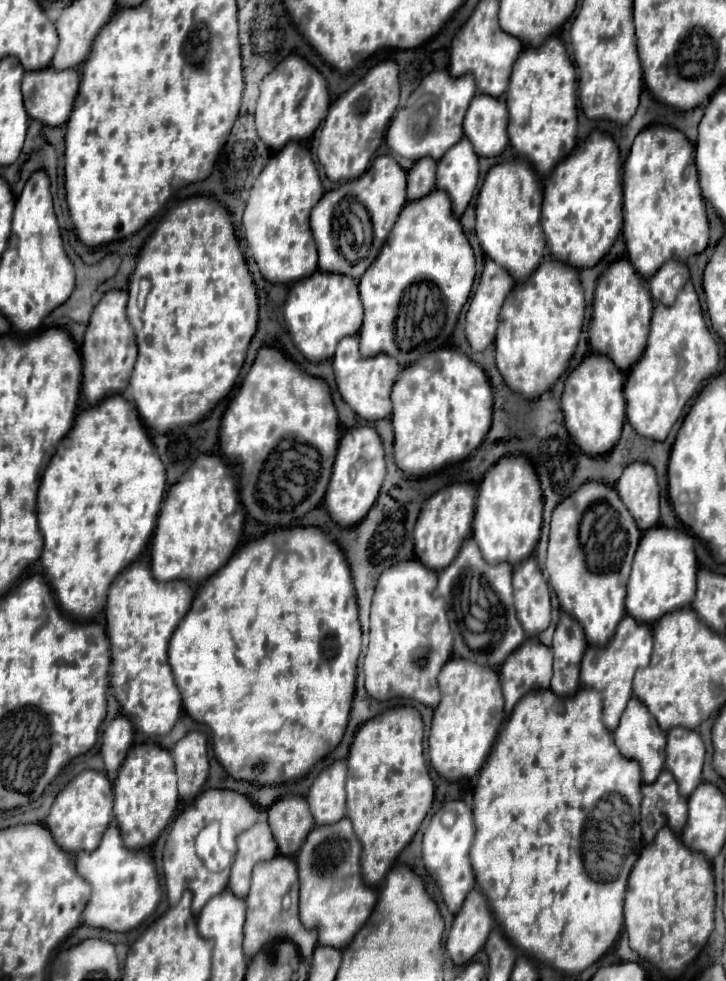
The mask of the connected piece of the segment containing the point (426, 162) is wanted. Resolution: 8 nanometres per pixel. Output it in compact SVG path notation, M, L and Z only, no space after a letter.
M430 156L414 162L414 166L408 170L408 200L420 200L434 190L436 164L438 162Z

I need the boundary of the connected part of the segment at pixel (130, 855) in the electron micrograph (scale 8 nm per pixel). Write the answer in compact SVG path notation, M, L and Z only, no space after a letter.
M110 824L104 832L100 846L94 852L76 854L76 870L92 886L92 896L88 908L84 908L84 924L92 928L104 928L112 932L128 932L142 924L150 916L162 896L160 880L154 868L154 858L148 848L130 850L124 848L120 840L120 830L116 824Z

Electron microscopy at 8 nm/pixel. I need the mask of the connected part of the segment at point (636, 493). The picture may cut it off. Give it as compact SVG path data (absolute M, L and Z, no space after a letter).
M644 462L628 464L616 484L616 490L640 530L648 530L658 524L660 486L654 466Z

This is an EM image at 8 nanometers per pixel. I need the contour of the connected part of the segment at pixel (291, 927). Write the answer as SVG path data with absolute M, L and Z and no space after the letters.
M276 854L272 860L256 864L252 872L252 888L246 896L246 906L248 906L246 926L244 926L244 954L246 956L254 956L266 944L288 938L300 948L306 962L310 962L312 950L316 946L316 932L308 932L304 924L300 922L296 886L298 886L298 872L296 872L296 862L290 856Z

